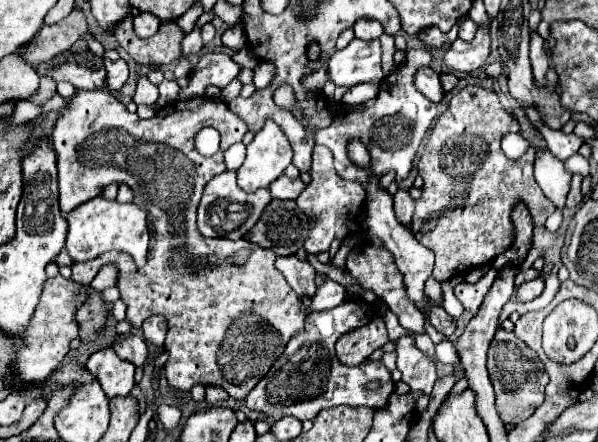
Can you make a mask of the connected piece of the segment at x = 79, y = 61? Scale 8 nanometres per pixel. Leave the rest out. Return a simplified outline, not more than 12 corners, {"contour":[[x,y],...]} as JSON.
{"contour":[[93,52],[69,54],[55,70],[37,72],[67,80],[77,90],[107,90],[107,70],[95,66]]}

